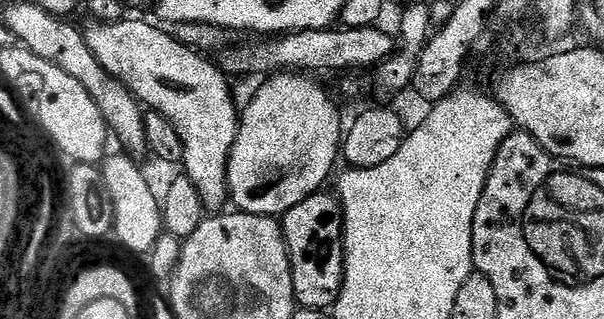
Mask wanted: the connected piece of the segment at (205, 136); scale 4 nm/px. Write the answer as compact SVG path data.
M132 17L118 23L93 21L84 28L85 40L99 65L119 80L138 103L158 111L175 125L175 133L183 141L180 166L185 167L184 178L195 185L206 209L220 212L224 208L221 206L230 202L227 165L239 122L239 107L233 104L230 80L214 60L209 60L212 58L183 45L164 26L153 23Z

